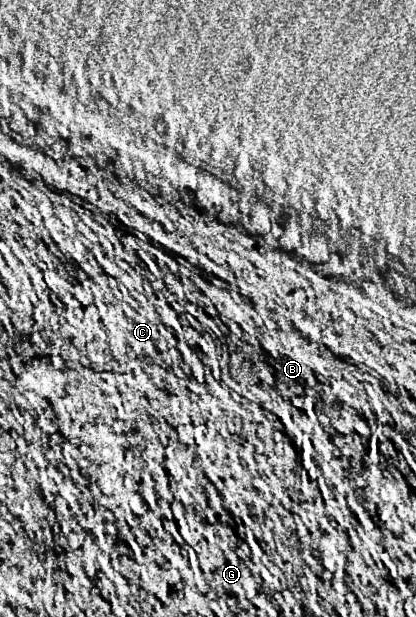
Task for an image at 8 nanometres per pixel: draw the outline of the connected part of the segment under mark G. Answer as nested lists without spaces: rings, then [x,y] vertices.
[[[197,507],[197,515],[205,517],[205,525],[201,531],[201,541],[193,547],[199,559],[199,567],[203,571],[203,581],[207,587],[207,597],[217,599],[221,595],[233,599],[249,599],[257,593],[273,593],[281,587],[281,569],[275,566],[268,554],[259,546],[257,541],[245,543],[237,537],[237,533],[215,519],[215,515],[207,507]]]

